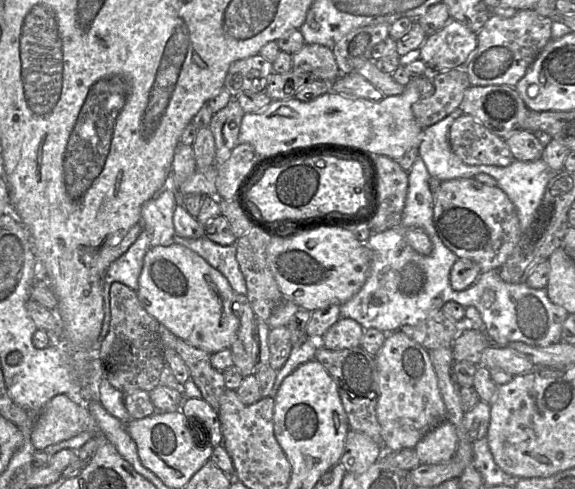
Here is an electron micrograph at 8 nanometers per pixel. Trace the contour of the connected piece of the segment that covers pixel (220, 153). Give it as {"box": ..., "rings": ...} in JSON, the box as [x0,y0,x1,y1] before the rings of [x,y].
{"box":[209,97,244,167],"rings":[[[233,97],[226,107],[213,114],[209,128],[215,140],[215,167],[226,162],[233,149],[239,144],[239,133],[244,114],[239,102]]]}

